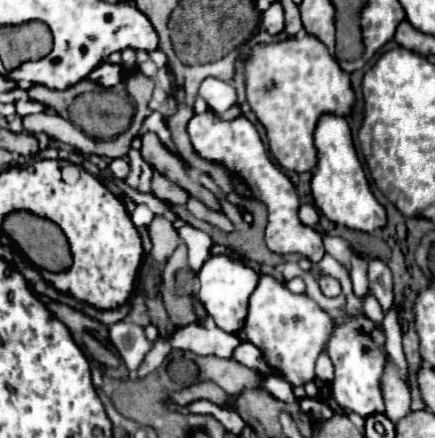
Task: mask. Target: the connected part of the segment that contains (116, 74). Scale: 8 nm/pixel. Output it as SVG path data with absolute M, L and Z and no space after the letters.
M102 63L98 65L90 75L88 79L100 87L114 87L122 81L122 67L120 65L112 65L112 63Z

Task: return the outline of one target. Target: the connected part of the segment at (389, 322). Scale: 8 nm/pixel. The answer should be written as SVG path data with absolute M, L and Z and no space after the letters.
M392 307L388 311L388 315L384 317L384 323L382 323L382 331L384 331L384 337L386 337L386 343L384 343L384 349L388 353L388 357L392 361L396 361L398 369L400 369L400 375L402 379L406 381L408 379L408 365L406 365L406 359L404 359L404 351L402 351L402 329L398 325L398 309Z

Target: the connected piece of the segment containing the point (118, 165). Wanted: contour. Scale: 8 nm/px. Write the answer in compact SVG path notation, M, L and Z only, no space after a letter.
M118 157L118 159L112 159L112 163L108 165L110 171L114 173L114 177L118 179L126 179L128 171L130 171L130 165L128 165L128 159L126 157Z

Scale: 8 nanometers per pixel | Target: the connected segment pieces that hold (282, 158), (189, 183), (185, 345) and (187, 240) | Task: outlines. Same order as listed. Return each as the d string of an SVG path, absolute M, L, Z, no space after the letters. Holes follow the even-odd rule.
M310 33L252 47L244 59L244 89L250 109L266 129L271 156L284 169L296 173L314 169L316 151L312 135L318 117L322 113L348 115L354 103L348 73L340 69L326 45ZM266 83L278 83L278 87L266 95L262 91Z
M146 133L142 135L142 149L140 149L142 157L146 163L152 165L152 169L156 169L158 173L162 173L164 177L168 177L172 183L176 183L178 187L182 187L190 197L202 201L208 209L212 211L220 211L220 203L218 199L200 183L192 181L184 169L182 159L178 159L176 155L172 155L154 133Z
M186 325L178 329L170 345L176 349L192 351L196 355L218 355L218 357L230 357L234 347L240 343L238 335L226 333L218 327L200 327L200 325Z
M180 219L174 221L174 227L180 235L180 241L188 247L188 265L190 265L190 269L194 273L198 273L200 267L204 265L204 261L210 257L212 239L204 231L198 231L198 229L190 227L188 223L182 223Z

